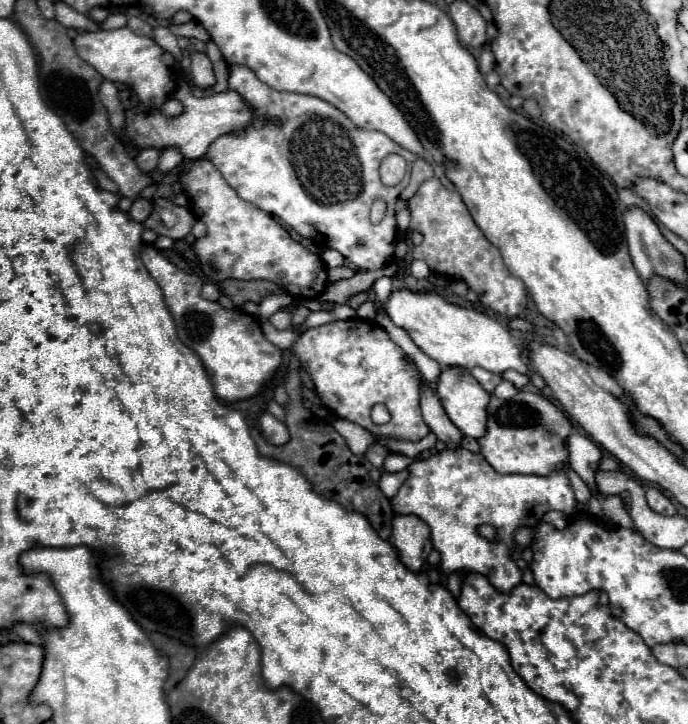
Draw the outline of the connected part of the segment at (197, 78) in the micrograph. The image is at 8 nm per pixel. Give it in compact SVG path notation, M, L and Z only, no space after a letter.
M195 51L195 53L189 55L189 59L191 59L191 67L189 69L191 69L191 77L193 77L195 85L199 89L211 87L215 83L215 77L213 77L213 65L211 65L209 57L205 53Z

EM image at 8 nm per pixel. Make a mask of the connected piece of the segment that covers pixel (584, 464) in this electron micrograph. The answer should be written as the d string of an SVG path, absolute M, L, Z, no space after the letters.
M571 433L567 437L567 449L569 449L569 465L579 473L579 477L595 493L595 471L601 459L599 447L593 445L593 441L587 435Z

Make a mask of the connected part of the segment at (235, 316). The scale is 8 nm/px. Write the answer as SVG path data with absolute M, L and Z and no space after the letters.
M145 243L141 247L141 261L145 263L151 277L159 283L165 295L165 303L173 315L177 337L183 345L191 347L199 359L203 361L215 395L223 401L239 401L253 397L261 391L263 383L277 371L281 365L283 351L269 343L259 327L259 321L243 311L227 311L215 301L207 301L201 297L203 281L195 273L179 271L173 263L169 263L155 245Z

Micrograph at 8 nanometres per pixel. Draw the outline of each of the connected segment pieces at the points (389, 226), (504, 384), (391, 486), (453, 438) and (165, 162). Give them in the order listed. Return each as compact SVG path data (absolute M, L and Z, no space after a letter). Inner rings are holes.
M227 65L227 67L229 67L229 89L231 89L231 91L237 91L237 93L245 99L245 103L253 109L255 119L253 119L245 129L241 129L241 131L225 133L225 135L217 137L217 139L209 145L209 151L207 151L205 157L217 167L217 171L223 175L223 179L229 183L229 187L233 187L233 189L237 191L237 195L239 195L241 199L245 199L245 201L257 205L259 209L271 213L273 217L281 219L283 223L289 223L289 227L293 227L299 235L317 241L317 245L321 245L321 247L337 249L345 259L353 261L353 265L355 265L357 269L379 269L379 267L383 267L383 265L393 257L393 251L395 251L395 241L397 241L395 201L397 201L399 193L407 187L407 183L409 183L409 173L405 175L405 179L403 179L399 185L387 187L387 185L383 185L381 179L379 179L379 163L381 163L381 159L383 159L385 155L389 155L389 153L399 153L399 155L403 155L403 157L407 159L407 165L409 165L409 169L411 169L411 163L417 159L417 155L411 153L411 151L407 151L407 149L403 149L401 145L397 145L393 139L389 139L389 137L387 137L385 133L381 133L381 131L359 129L345 113L341 113L337 107L333 107L331 103L327 103L327 101L323 101L323 99L319 99L319 97L313 97L313 95L299 95L299 93L281 93L281 91L275 91L275 89L267 87L265 83L261 83L261 81L257 79L257 75L255 75L249 67L245 67L245 65ZM377 199L383 199L383 201L387 203L387 211L385 211L383 221L375 225L375 223L371 223L371 219L369 219L369 209L371 209L371 203L377 201Z
M501 381L493 393L495 393L495 395L499 395L501 399L511 399L513 395L517 395L517 393L519 393L519 389L517 389L511 381Z
M381 469L381 483L379 483L379 485L381 485L381 491L383 491L389 499L393 499L395 492L397 492L408 476L409 472L407 469L398 473L385 473L385 471Z
M419 377L419 381L421 381L421 413L423 413L425 423L437 435L439 441L443 441L449 449L457 449L463 437L461 431L451 423L451 419L447 417L443 405L439 403L429 383L423 377Z
M165 149L163 153L161 153L161 157L159 157L159 165L157 165L157 171L161 171L161 173L169 173L171 169L175 169L179 163L183 163L183 157L179 155L179 151L177 149Z

